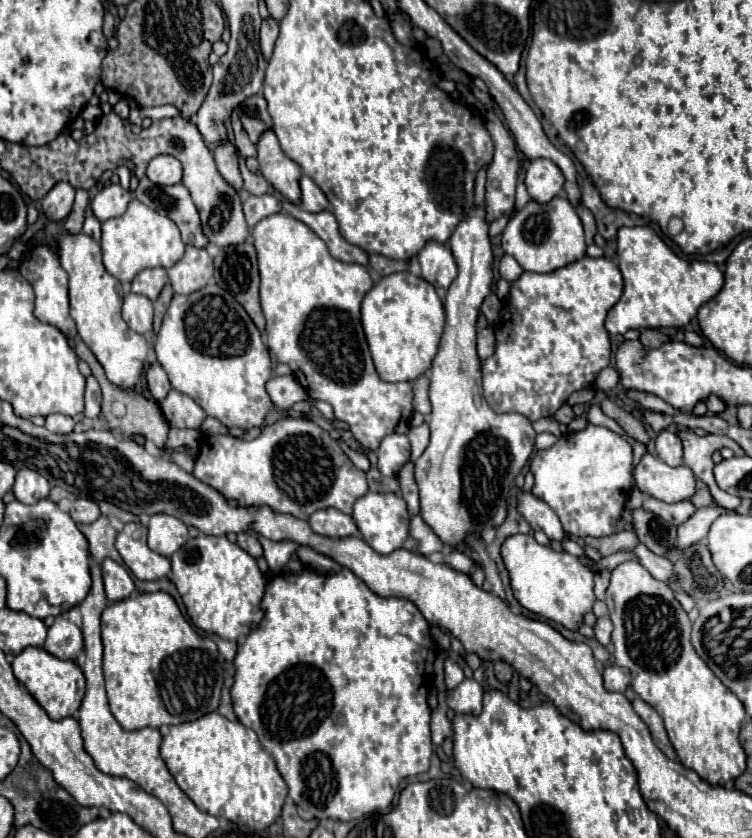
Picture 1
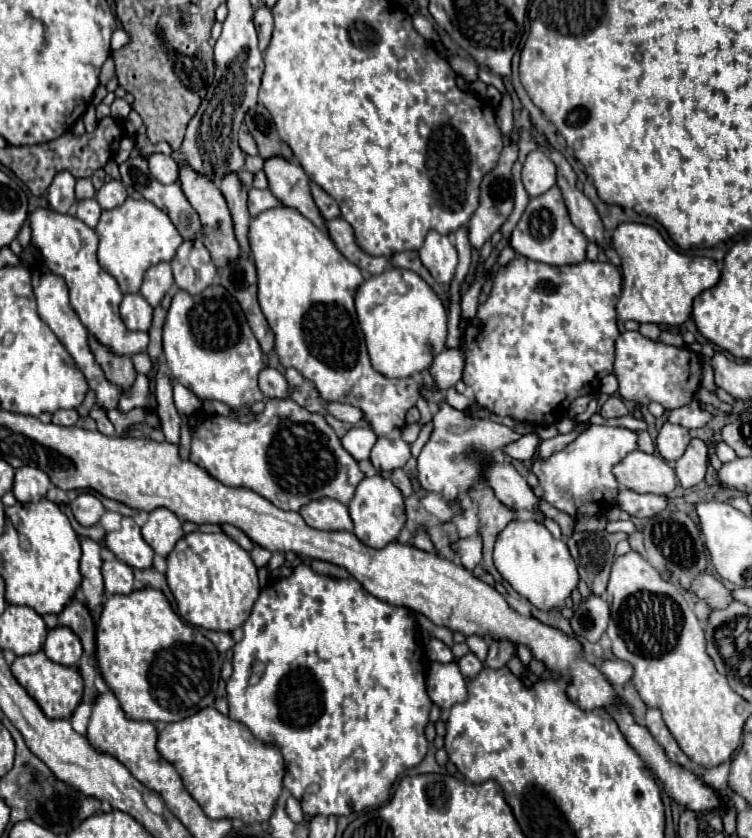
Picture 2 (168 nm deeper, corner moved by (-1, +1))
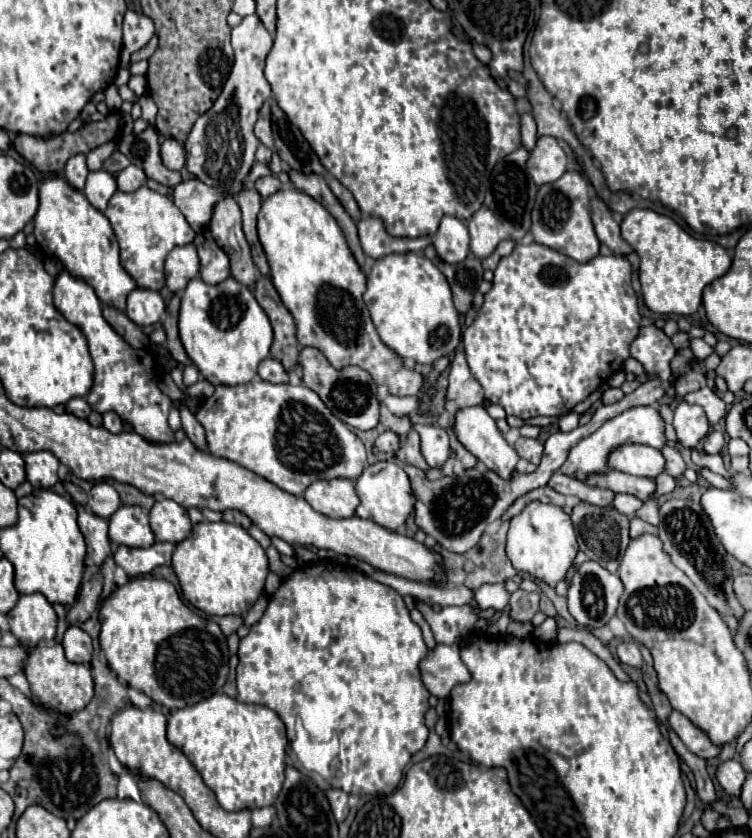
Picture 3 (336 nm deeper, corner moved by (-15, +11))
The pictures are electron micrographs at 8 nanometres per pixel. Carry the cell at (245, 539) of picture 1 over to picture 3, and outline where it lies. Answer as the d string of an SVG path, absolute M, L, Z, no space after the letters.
M228 509L228 511L224 513L224 521L228 521L228 523L236 523L236 525L242 525L244 529L250 529L250 527L252 527L252 521L250 521L244 513L240 513L240 511L232 511L232 509Z

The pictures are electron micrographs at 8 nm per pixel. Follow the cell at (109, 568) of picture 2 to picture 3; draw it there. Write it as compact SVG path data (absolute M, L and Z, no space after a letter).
M154 543L152 547L146 549L132 549L120 545L118 551L114 553L114 561L126 571L128 577L138 577L164 565L172 557L172 549L174 545L168 543Z

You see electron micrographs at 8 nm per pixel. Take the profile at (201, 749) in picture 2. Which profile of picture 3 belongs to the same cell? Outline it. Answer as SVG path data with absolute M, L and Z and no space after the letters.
M212 695L208 701L200 701L196 705L188 705L178 709L168 719L168 741L176 745L198 769L204 783L214 791L218 803L226 811L240 811L240 809L256 809L256 807L270 807L274 805L282 783L284 783L284 769L286 769L286 727L282 719L264 705L248 705L240 703L228 695Z

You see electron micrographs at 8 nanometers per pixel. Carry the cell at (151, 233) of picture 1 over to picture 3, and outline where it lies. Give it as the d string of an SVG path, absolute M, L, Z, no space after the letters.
M140 187L136 193L116 191L104 211L112 223L114 235L120 245L122 267L134 277L138 287L160 291L164 287L164 257L180 245L194 241L194 229L188 225L186 217L172 203L170 197L160 195L148 187Z

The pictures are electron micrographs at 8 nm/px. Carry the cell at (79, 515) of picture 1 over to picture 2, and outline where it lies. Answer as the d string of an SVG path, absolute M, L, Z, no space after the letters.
M80 493L72 503L72 513L80 525L96 525L104 515L104 505L92 493Z

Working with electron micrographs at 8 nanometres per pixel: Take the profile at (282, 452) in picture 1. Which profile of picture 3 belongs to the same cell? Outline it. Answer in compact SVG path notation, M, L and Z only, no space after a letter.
M260 379L234 387L220 385L216 387L216 393L204 401L196 417L206 431L206 443L212 455L226 457L272 481L282 491L288 491L292 495L302 495L308 485L320 479L344 477L354 481L368 465L364 443L346 423L334 417L332 411L324 405L324 401L306 385L274 385Z

